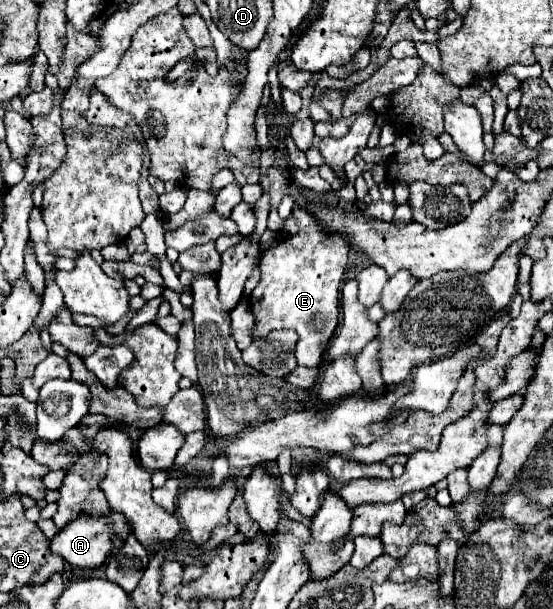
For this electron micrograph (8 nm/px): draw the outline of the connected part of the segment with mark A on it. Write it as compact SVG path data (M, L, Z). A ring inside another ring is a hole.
M113 512L113 516L109 518L91 518L91 516L79 516L77 520L69 522L69 526L65 526L49 544L49 550L57 556L61 556L71 568L81 568L81 570L93 570L99 568L105 558L109 556L109 552L117 546L121 546L121 542L125 540L125 534L131 530L129 522L125 520L125 516Z

